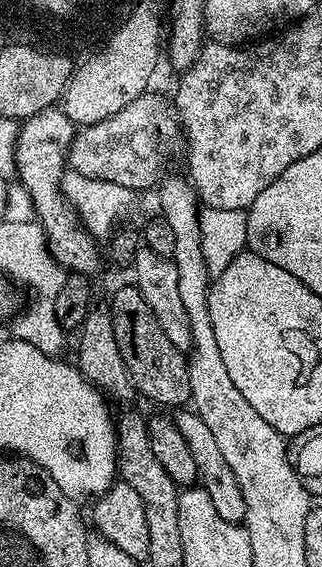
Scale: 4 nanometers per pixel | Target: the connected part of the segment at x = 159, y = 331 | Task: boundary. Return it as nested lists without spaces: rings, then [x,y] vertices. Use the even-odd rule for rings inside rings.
[[[126,283],[111,295],[108,308],[112,327],[116,331],[116,344],[120,346],[120,356],[124,359],[124,367],[128,367],[130,382],[137,396],[147,397],[158,405],[189,406],[192,401],[192,383],[187,354],[178,349],[172,339],[168,339],[156,315],[152,315],[152,307],[148,307],[144,295],[140,295],[134,284]]]

